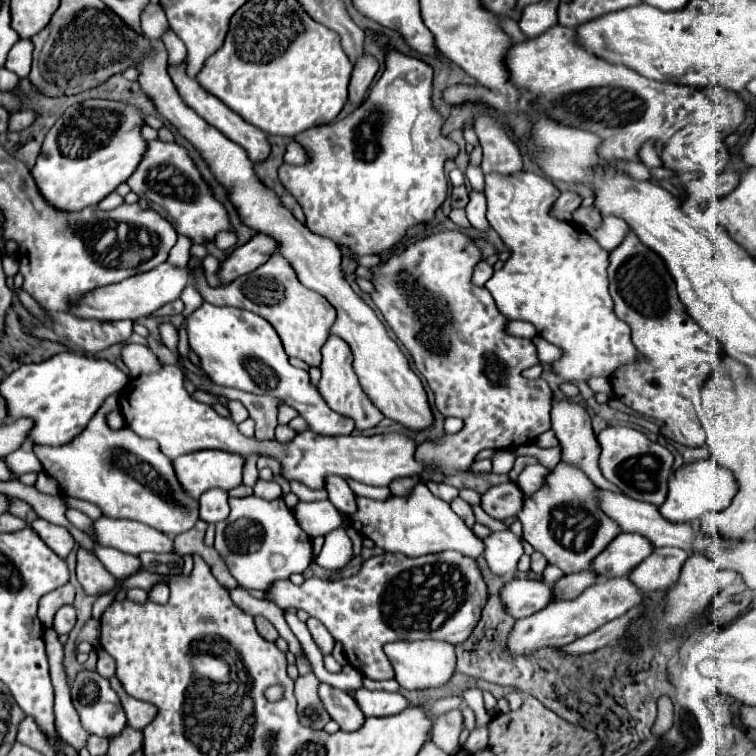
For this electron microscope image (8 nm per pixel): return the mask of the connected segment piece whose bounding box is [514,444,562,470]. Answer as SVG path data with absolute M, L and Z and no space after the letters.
M530 444L526 448L516 448L514 450L516 454L528 454L528 456L536 456L540 460L540 464L544 464L546 468L554 470L554 466L557 466L561 460L562 448L556 446L556 448L540 448L536 444Z

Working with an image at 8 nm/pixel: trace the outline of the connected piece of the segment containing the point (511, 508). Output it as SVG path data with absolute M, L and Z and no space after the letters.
M516 482L494 486L482 496L484 512L496 520L516 516L522 510L522 504L524 504L524 494Z

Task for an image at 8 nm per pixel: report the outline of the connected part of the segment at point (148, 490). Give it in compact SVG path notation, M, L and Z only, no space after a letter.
M110 396L94 414L90 424L68 444L34 444L32 450L44 472L58 482L64 494L100 506L104 516L136 520L168 536L190 530L198 522L198 500L190 498L180 486L170 458L158 452L158 444L154 444L154 440L134 436L128 428L108 428L106 414L118 405L118 396Z

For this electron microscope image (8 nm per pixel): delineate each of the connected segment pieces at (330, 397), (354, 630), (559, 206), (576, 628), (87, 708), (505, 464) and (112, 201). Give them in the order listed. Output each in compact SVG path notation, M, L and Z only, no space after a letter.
M330 334L328 342L322 348L322 366L320 366L320 370L322 370L322 378L318 382L318 390L320 390L320 394L324 398L324 402L334 412L338 412L338 414L342 414L346 418L352 418L354 424L356 424L356 430L374 428L384 418L382 412L378 412L378 408L374 408L374 404L370 404L370 400L366 400L366 396L364 396L364 392L362 392L362 388L358 384L358 376L352 370L350 346L342 338Z
M384 552L380 556L372 556L366 560L358 574L342 580L320 580L308 578L302 586L294 586L290 580L278 580L272 584L270 592L266 592L266 600L274 602L282 610L304 610L312 618L320 620L334 640L344 644L346 660L364 676L372 680L390 680L394 678L394 670L383 648L388 642L396 640L444 640L450 644L462 644L474 630L480 620L482 608L488 600L488 586L482 578L478 562L474 558L462 556L460 552L438 552L426 554L418 558L408 558L402 554Z
M562 192L552 206L552 216L564 222L572 222L572 212L580 206L582 198L576 192Z
M626 576L600 578L596 584L586 588L578 598L552 602L542 612L536 612L534 616L518 620L516 626L514 626L514 632L510 634L508 648L514 654L530 654L530 652L534 652L538 648L544 648L544 646L570 644L576 638L582 638L586 634L598 630L606 622L622 616L624 612L628 612L634 606L638 606L642 602L642 598L644 598L642 590L636 588Z
M80 670L76 674L76 680L72 682L72 702L80 714L82 726L86 730L92 730L96 736L114 738L126 726L126 716L122 712L122 704L120 704L118 694L110 688L110 680L102 678L96 670Z
M486 450L480 452L478 458L490 458L492 460L492 472L494 474L508 474L514 466L514 460L516 460L516 454L512 450L498 450L494 454L488 454Z
M112 192L112 194L108 194L96 208L98 210L112 210L112 208L116 208L116 206L120 206L124 200L122 200L122 196L118 194L118 192Z

